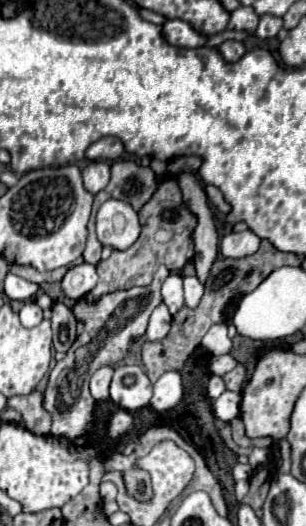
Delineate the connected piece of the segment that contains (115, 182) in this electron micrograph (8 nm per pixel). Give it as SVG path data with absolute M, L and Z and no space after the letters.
M117 160L111 166L109 186L95 196L93 210L97 210L109 198L123 200L133 208L141 208L149 202L155 190L157 190L157 182L151 168L139 166L133 160Z

